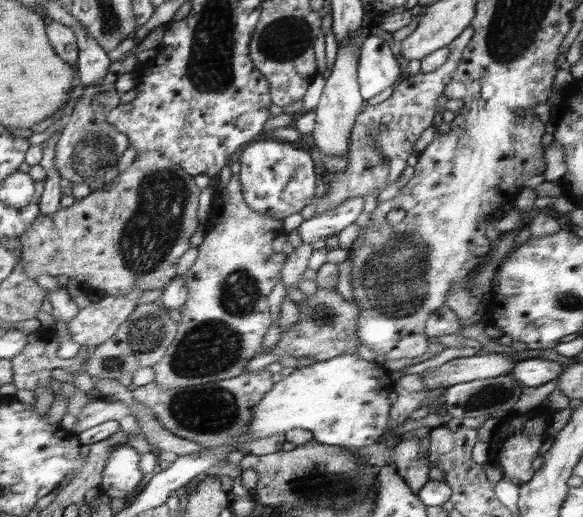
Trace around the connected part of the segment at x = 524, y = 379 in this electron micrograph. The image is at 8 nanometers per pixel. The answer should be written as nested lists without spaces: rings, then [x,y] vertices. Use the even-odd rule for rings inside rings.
[[[525,358],[515,363],[511,374],[526,386],[539,387],[553,381],[563,370],[563,364],[551,359]]]

